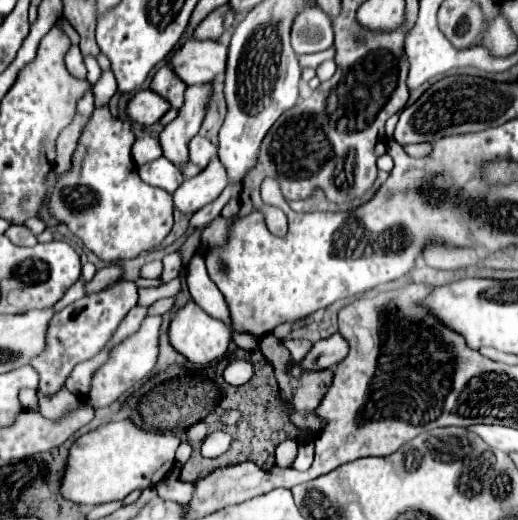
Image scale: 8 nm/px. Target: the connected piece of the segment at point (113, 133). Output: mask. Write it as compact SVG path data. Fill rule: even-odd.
M100 106L100 108L94 108L88 124L84 126L80 134L80 140L86 140L86 142L78 144L72 156L70 170L62 178L56 180L48 196L46 208L50 212L50 218L66 224L68 230L74 236L78 236L84 242L84 246L92 250L104 262L132 260L140 256L142 252L148 252L160 246L160 242L166 238L166 234L172 228L172 210L174 210L172 196L140 180L136 164L130 154L130 148L136 140L132 132L132 124L126 120L114 118L108 106Z

